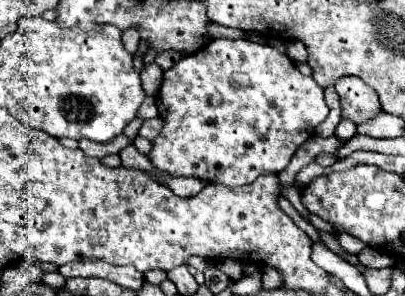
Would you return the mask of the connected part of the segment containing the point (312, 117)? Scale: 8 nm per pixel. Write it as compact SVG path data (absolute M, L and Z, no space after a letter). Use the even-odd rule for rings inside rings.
M214 39L210 45L202 47L198 53L176 61L174 67L164 73L162 87L160 87L160 91L156 95L156 107L158 107L158 117L164 121L164 127L162 127L160 135L152 141L152 151L148 153L150 163L158 171L168 173L170 177L196 177L196 179L202 179L206 183L220 183L220 185L226 185L226 187L242 187L242 185L252 183L260 175L268 175L268 173L276 173L278 175L280 171L284 171L288 167L292 155L296 153L296 149L306 139L310 139L314 135L312 129L318 123L322 123L326 119L326 115L328 115L328 107L324 103L324 91L318 85L314 85L312 77L302 75L296 69L296 65L284 53L276 51L274 47L260 45L260 43L254 43L254 41L248 41L248 39L240 39L240 41Z

